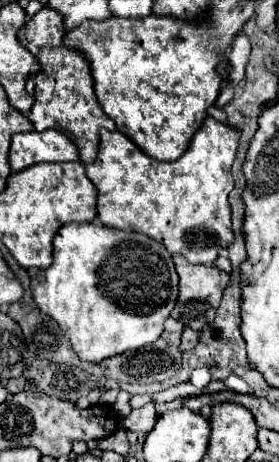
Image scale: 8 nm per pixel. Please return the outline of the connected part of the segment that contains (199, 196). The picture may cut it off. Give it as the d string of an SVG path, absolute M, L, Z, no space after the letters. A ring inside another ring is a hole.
M206 117L196 131L188 151L170 163L150 159L124 133L102 129L98 157L86 165L86 175L98 189L98 221L106 227L144 233L190 263L214 263L220 249L234 241L228 195L234 189L230 167L236 147L238 131L212 117Z

